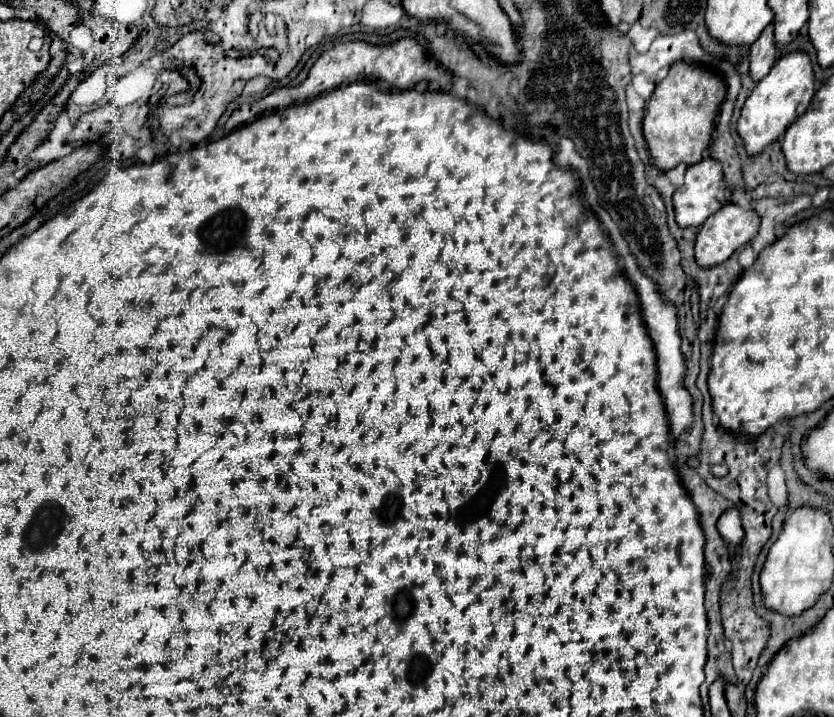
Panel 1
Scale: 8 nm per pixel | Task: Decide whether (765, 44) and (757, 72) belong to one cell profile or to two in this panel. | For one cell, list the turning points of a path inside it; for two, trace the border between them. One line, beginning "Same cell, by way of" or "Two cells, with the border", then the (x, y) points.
Same cell, by way of (757, 70)

